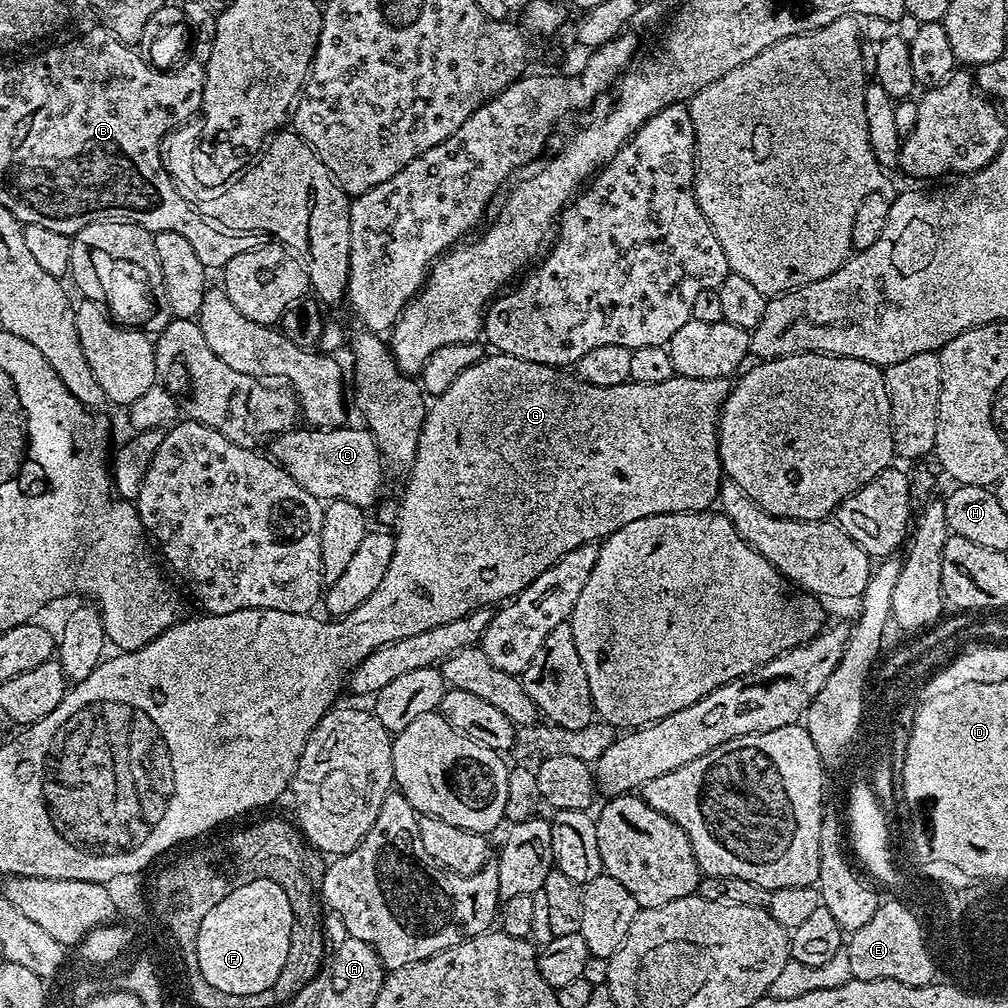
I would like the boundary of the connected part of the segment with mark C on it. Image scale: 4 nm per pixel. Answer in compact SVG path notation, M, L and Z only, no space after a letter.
M293 426L288 431L280 432L271 437L270 445L272 444L272 452L270 451L271 459L275 460L281 468L286 470L286 474L290 474L290 478L294 478L294 482L298 482L298 486L302 486L302 490L306 490L306 494L310 494L316 500L321 502L327 502L330 500L345 500L346 502L352 502L354 506L360 508L360 502L362 498L362 492L360 490L374 490L374 488L382 488L382 478L380 478L380 472L382 473L382 461L380 458L380 451L376 449L376 443L374 438L369 434L367 427L359 426L360 428L348 428L349 426L341 426L339 428L314 428L311 426Z

